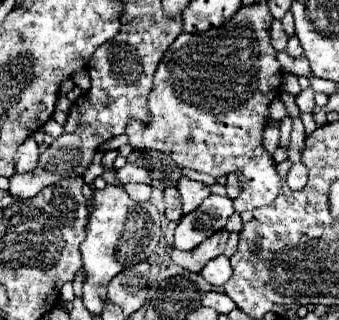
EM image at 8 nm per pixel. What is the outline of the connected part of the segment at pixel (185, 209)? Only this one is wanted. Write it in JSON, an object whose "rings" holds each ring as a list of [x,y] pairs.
{"rings":[[[180,178],[178,182],[178,192],[182,198],[182,214],[190,214],[192,210],[196,210],[204,198],[210,196],[210,190],[206,184],[202,182],[194,182],[188,178]]]}

